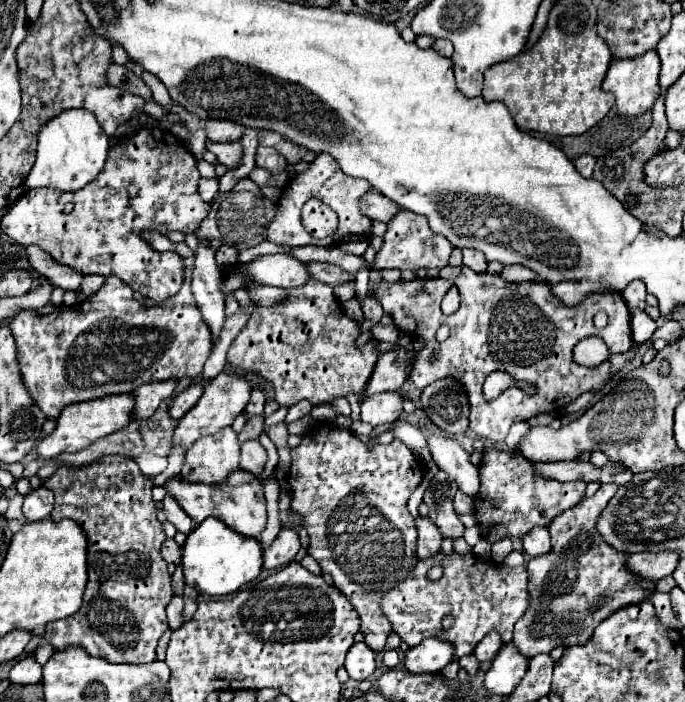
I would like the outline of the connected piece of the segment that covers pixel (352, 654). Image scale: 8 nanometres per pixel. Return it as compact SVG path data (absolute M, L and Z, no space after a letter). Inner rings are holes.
M358 642L350 648L344 668L348 670L352 680L366 680L376 670L376 654L370 652L366 642Z

